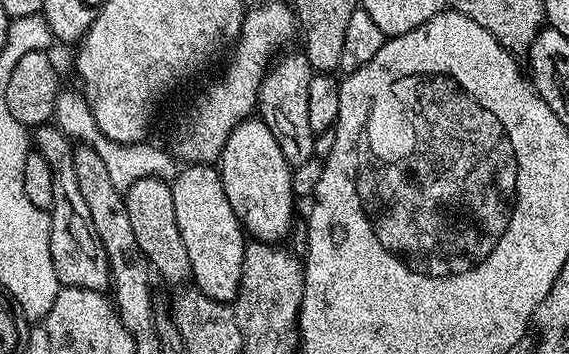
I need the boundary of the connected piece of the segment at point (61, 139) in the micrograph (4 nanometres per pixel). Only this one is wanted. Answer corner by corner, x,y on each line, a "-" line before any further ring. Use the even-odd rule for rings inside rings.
48,123
34,130
33,145
36,152
45,156
45,161
53,171
53,207
49,211
50,254
53,258
54,274
57,275
60,286
106,290
111,284
108,257
97,237
96,228
93,227
89,207
78,188
77,171
73,162
75,149
70,138
59,127

